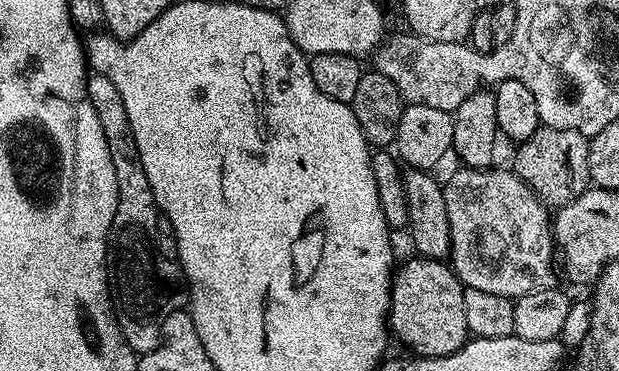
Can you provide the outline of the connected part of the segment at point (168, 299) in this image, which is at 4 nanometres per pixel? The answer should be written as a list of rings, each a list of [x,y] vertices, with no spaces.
[[[93,75],[86,80],[85,90],[89,96],[91,107],[95,107],[95,115],[99,115],[99,124],[103,127],[103,135],[107,137],[107,151],[111,153],[111,163],[115,163],[117,206],[115,207],[115,219],[109,228],[109,256],[107,258],[113,312],[123,331],[123,339],[127,339],[127,343],[134,353],[144,355],[155,351],[155,347],[159,347],[163,319],[167,319],[167,315],[171,315],[177,309],[186,308],[189,290],[180,264],[174,258],[163,255],[157,246],[159,210],[153,198],[151,183],[147,183],[147,175],[143,171],[141,160],[137,158],[137,148],[127,119],[127,111],[123,111],[123,99],[119,99],[119,91],[115,91],[115,83],[111,83],[111,79],[104,75]]]

